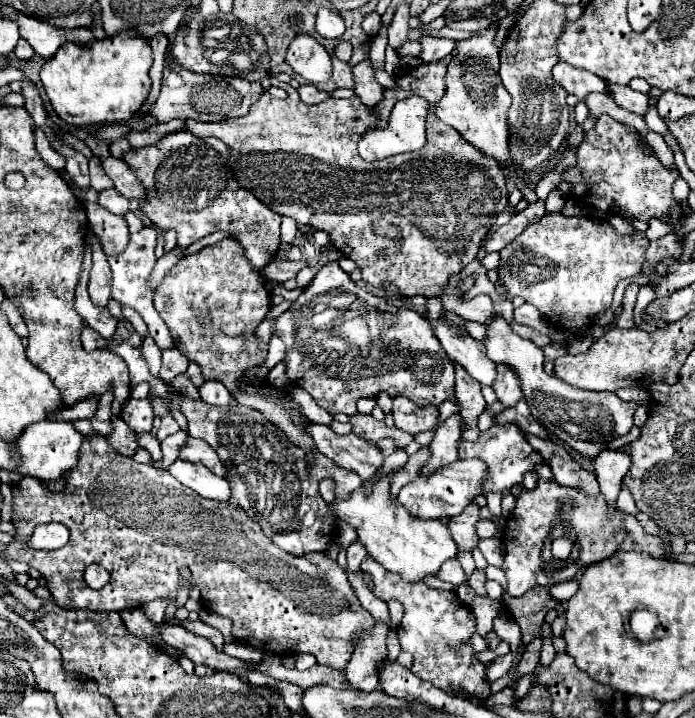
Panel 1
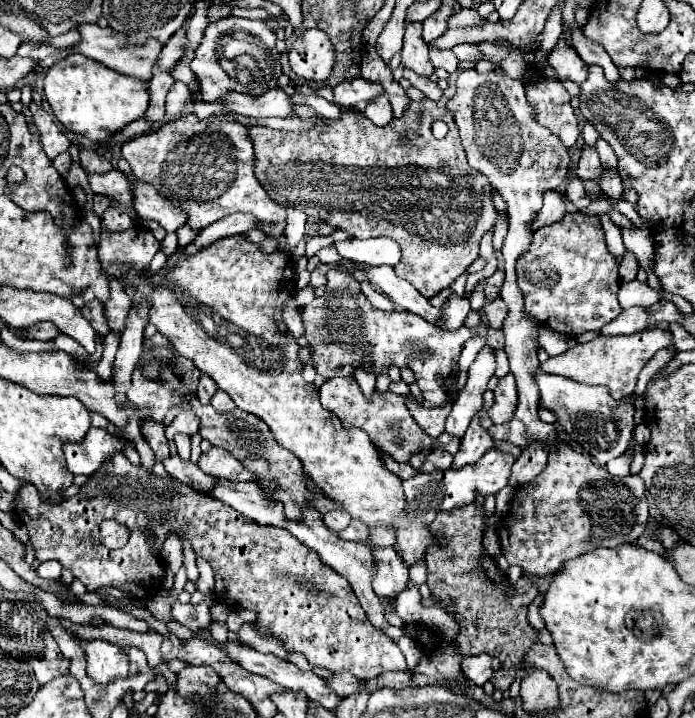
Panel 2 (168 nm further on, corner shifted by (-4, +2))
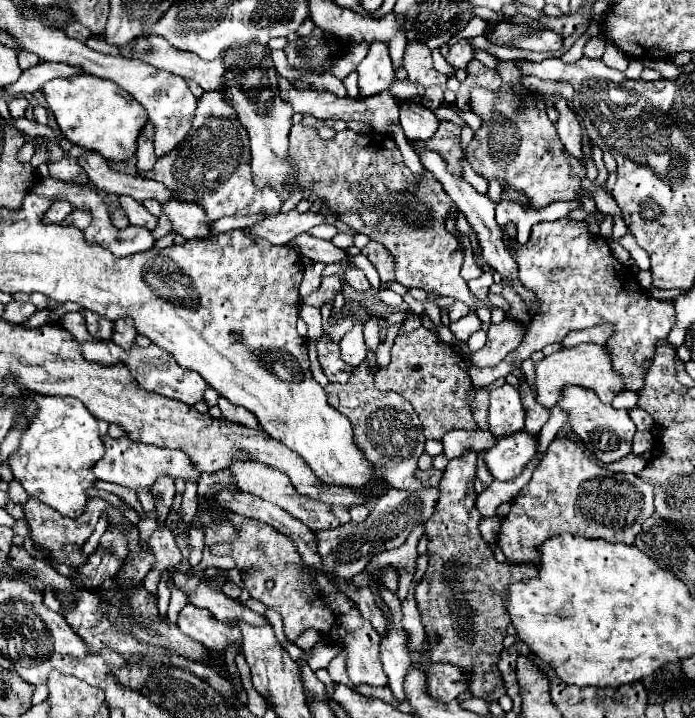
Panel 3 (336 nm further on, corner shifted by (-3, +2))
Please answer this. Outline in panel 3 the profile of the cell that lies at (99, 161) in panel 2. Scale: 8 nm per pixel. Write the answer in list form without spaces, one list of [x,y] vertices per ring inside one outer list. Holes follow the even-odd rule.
[[[61,158],[59,162],[47,162],[47,166],[49,166],[49,176],[57,180],[87,184],[87,174],[83,172],[83,168],[77,164],[75,158]]]

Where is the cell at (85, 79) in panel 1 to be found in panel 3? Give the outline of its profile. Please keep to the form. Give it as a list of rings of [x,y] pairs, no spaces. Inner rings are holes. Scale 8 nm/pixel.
[[[89,74],[51,80],[43,92],[59,130],[71,144],[99,152],[109,162],[123,162],[135,156],[137,138],[147,124],[147,114],[129,92],[109,80]]]

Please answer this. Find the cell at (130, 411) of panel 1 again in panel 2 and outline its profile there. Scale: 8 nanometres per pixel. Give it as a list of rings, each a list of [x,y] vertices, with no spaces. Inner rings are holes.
[[[148,418],[146,422],[140,422],[140,432],[142,432],[142,438],[150,444],[150,448],[154,450],[156,454],[156,460],[164,460],[170,450],[168,450],[168,440],[164,436],[164,426],[152,418]]]

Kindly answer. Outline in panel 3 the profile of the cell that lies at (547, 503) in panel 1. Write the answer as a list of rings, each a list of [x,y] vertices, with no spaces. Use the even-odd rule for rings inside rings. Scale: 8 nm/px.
[[[555,438],[545,458],[533,472],[529,484],[525,484],[519,494],[511,502],[509,514],[503,518],[501,532],[497,536],[497,546],[503,550],[509,562],[523,562],[523,564],[537,564],[539,554],[537,546],[541,546],[551,534],[573,532],[587,538],[605,538],[611,544],[633,544],[635,536],[641,532],[641,524],[655,512],[653,508],[653,486],[643,482],[635,474],[613,474],[603,464],[591,460],[583,448],[569,440],[569,438]]]

